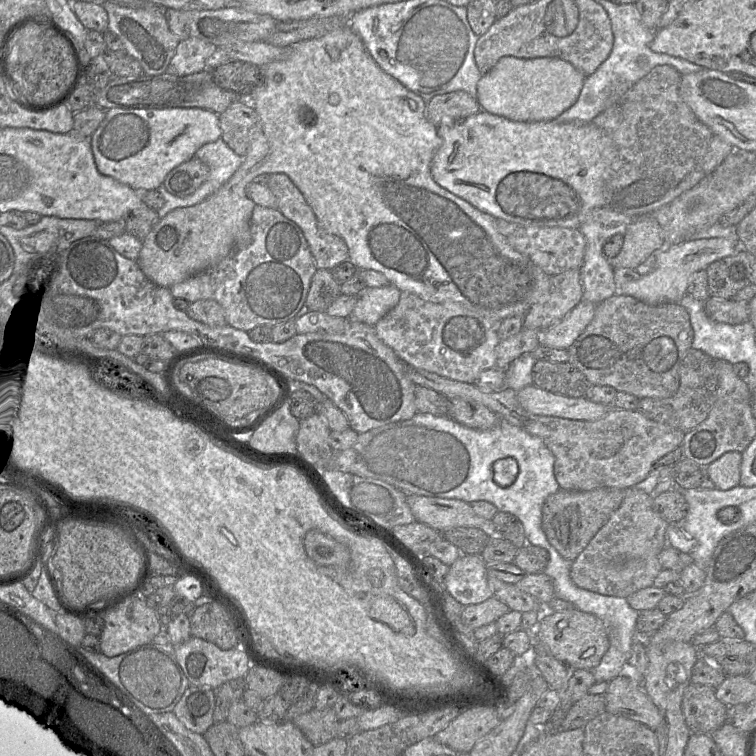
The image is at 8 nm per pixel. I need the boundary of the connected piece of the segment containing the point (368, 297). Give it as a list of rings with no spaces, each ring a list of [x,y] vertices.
[[[394,285],[365,287],[357,295],[357,303],[349,319],[374,326],[401,298],[401,291]]]

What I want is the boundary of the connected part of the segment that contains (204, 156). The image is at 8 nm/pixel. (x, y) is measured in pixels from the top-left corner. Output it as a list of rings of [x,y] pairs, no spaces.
[[[222,138],[203,145],[195,157],[209,167],[207,180],[193,194],[185,197],[177,197],[161,185],[157,189],[164,199],[163,207],[157,211],[160,219],[177,208],[191,207],[210,197],[230,180],[244,161],[244,156],[236,154]]]

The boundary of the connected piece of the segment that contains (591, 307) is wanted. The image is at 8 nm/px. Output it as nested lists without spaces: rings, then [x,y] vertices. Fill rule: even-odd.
[[[581,300],[566,316],[541,333],[540,344],[566,349],[584,331],[596,312],[597,304]]]

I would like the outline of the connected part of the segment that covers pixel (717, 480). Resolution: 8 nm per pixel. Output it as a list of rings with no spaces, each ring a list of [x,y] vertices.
[[[731,451],[709,464],[705,471],[715,487],[728,490],[740,484],[742,453]]]

